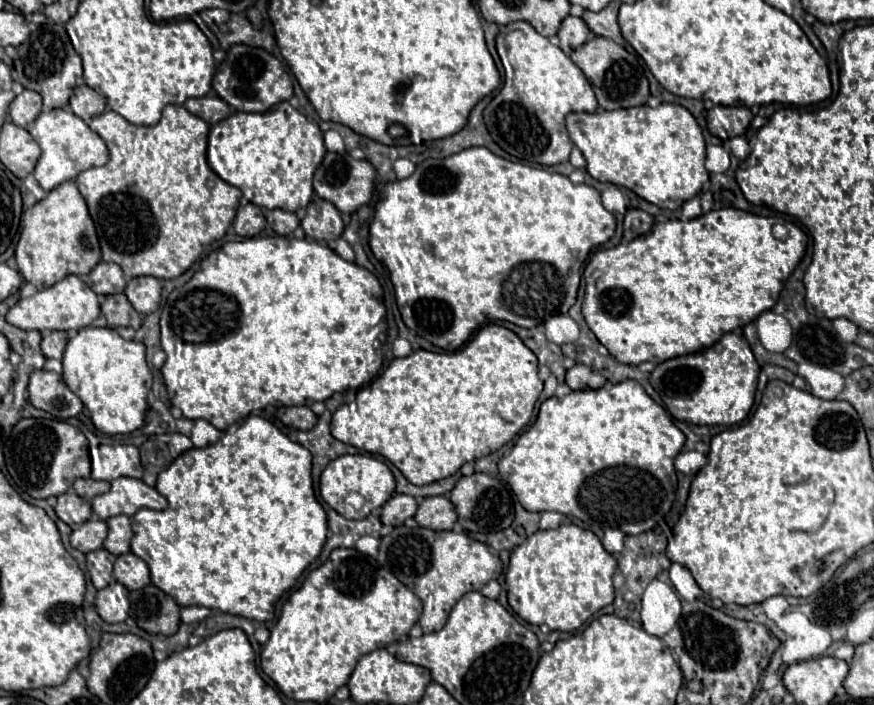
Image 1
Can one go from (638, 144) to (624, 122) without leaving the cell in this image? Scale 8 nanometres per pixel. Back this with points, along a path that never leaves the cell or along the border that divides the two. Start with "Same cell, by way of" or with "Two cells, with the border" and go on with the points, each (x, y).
Same cell, by way of (626, 139)

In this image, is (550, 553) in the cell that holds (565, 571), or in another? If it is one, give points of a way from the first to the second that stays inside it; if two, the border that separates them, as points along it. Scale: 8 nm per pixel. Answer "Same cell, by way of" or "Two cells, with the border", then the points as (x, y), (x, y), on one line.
Same cell, by way of (564, 558)

